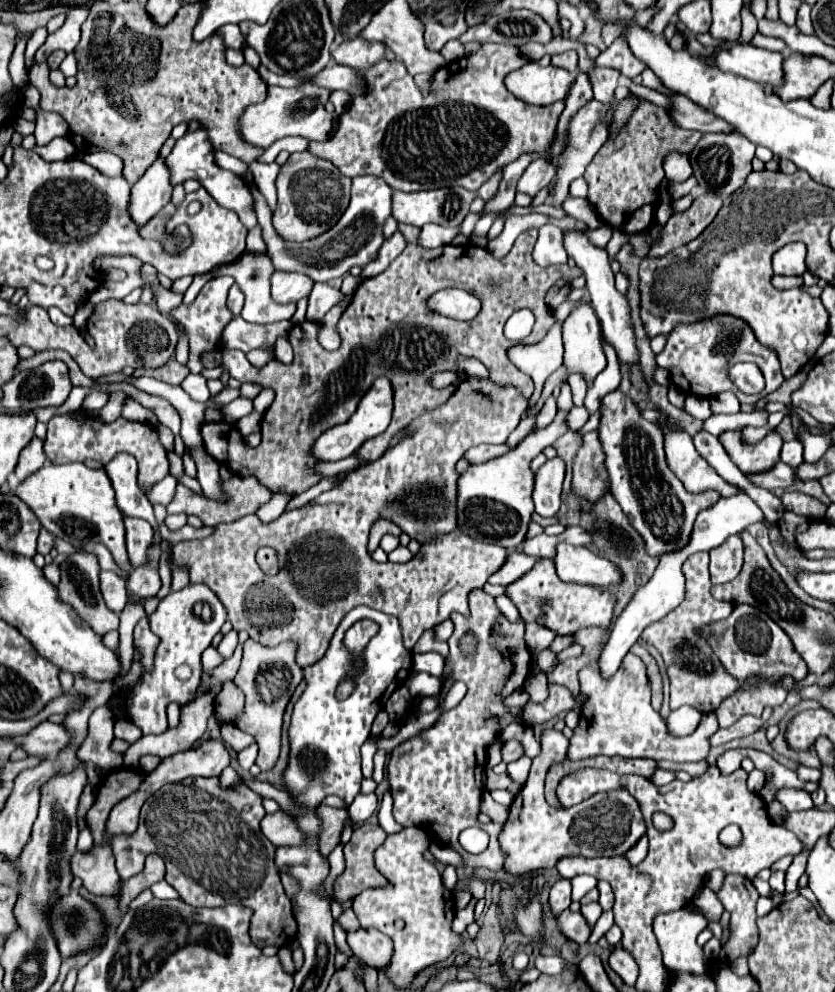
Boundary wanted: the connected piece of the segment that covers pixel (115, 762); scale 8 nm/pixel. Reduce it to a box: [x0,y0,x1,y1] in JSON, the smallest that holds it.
[77,706,123,774]

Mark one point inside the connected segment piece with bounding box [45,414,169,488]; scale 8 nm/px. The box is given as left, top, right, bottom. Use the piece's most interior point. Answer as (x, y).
(67, 440)

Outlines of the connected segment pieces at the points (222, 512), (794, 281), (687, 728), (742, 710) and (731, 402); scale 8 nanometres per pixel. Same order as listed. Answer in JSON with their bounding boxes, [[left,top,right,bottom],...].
[[167,476,273,526],[771,276,803,288],[667,706,701,736],[715,682,787,728],[709,392,739,414]]

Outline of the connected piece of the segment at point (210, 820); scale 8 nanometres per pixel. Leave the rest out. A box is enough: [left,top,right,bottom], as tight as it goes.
[111,778,297,948]

